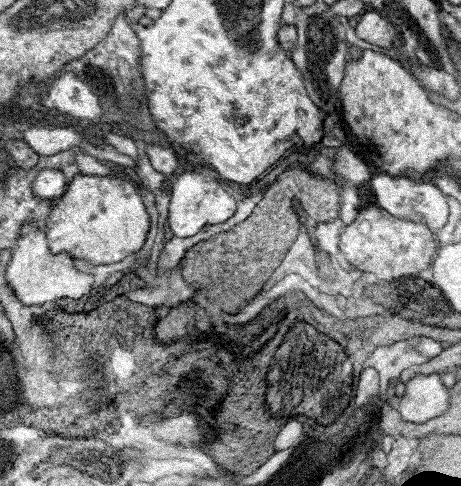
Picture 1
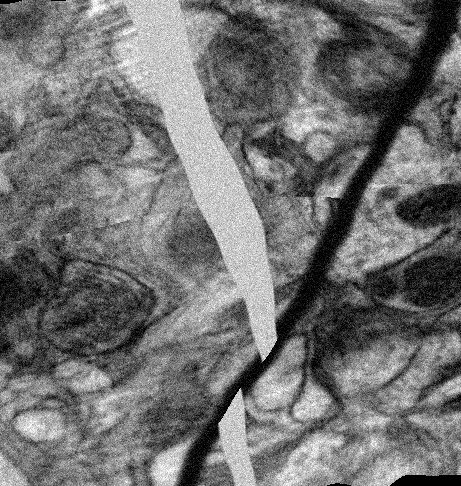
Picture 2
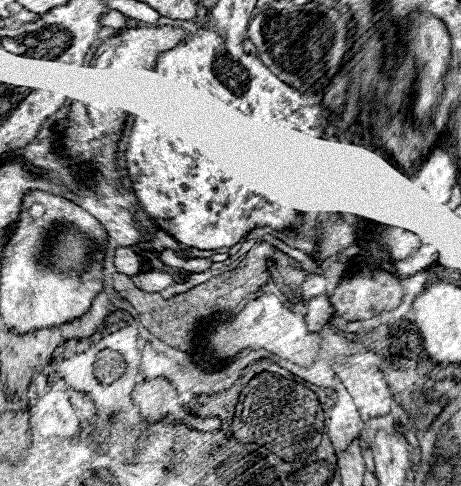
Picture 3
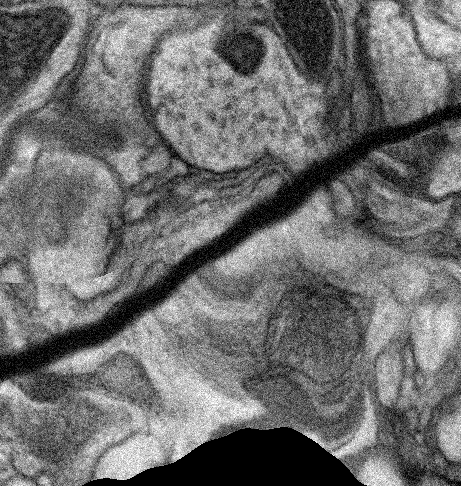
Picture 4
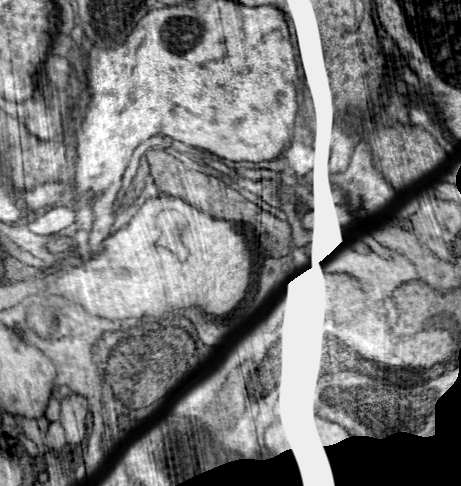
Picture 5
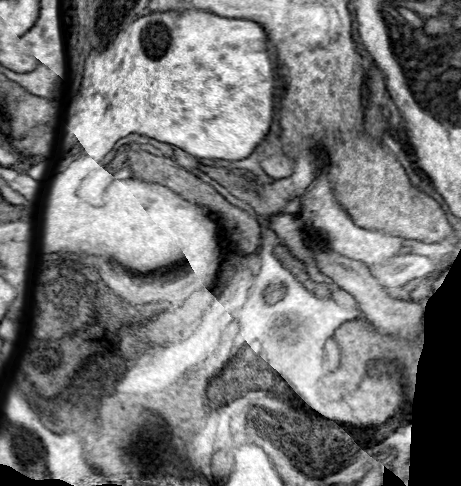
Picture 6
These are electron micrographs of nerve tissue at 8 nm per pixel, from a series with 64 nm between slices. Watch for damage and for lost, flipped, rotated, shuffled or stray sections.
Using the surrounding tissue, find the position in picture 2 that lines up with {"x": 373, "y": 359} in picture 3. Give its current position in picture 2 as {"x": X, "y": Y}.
{"x": 154, "y": 403}

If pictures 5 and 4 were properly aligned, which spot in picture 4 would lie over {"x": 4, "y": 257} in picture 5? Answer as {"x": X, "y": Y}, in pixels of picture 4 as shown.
{"x": 441, "y": 229}

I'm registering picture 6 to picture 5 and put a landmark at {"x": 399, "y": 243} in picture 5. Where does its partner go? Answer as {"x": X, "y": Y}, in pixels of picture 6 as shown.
{"x": 359, "y": 286}

